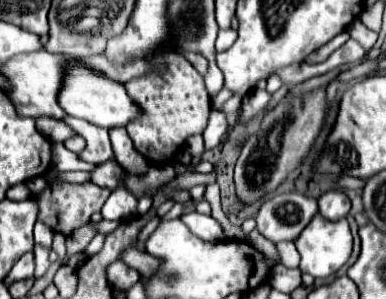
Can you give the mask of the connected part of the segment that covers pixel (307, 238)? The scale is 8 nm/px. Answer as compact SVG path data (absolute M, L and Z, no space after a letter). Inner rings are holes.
M318 213L310 225L300 233L300 237L294 241L302 261L300 261L300 271L302 273L310 273L312 277L330 277L334 275L352 255L352 233L348 227L346 219L340 219L338 223L330 223L326 219L322 219L322 215Z

